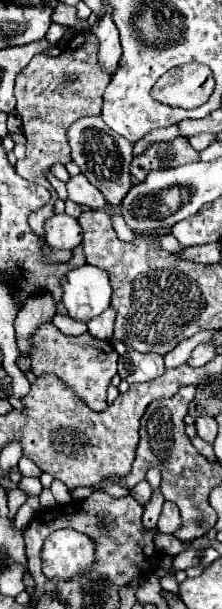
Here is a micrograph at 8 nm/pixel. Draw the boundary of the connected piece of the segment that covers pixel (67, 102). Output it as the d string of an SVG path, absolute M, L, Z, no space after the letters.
M92 31L74 35L56 57L36 55L16 77L16 111L22 115L22 129L26 135L26 157L24 161L16 163L16 173L32 183L44 185L52 193L50 201L42 209L30 213L28 221L36 235L44 237L44 221L54 215L54 203L58 199L56 191L46 179L46 173L56 163L70 163L66 131L74 121L86 115L100 115L102 93L108 83L110 75L98 63L98 37Z

